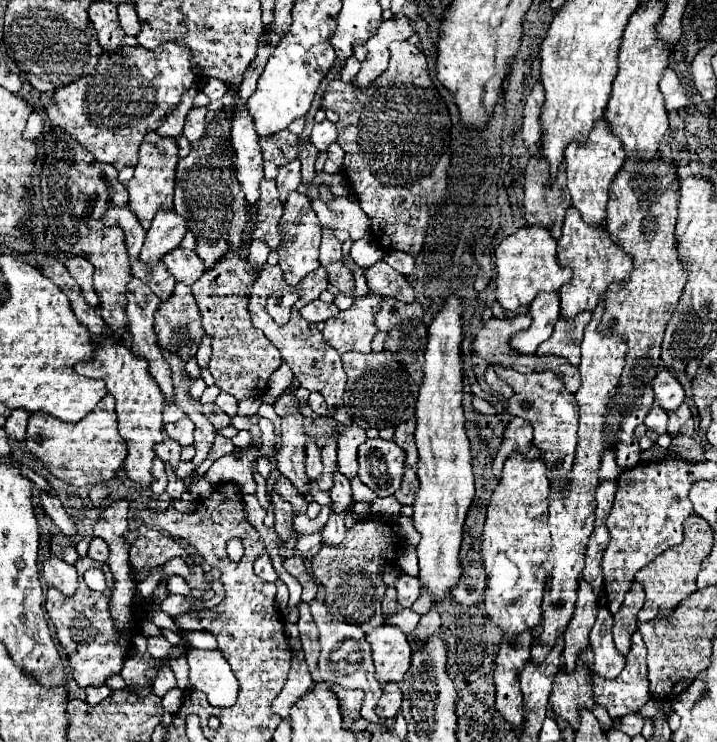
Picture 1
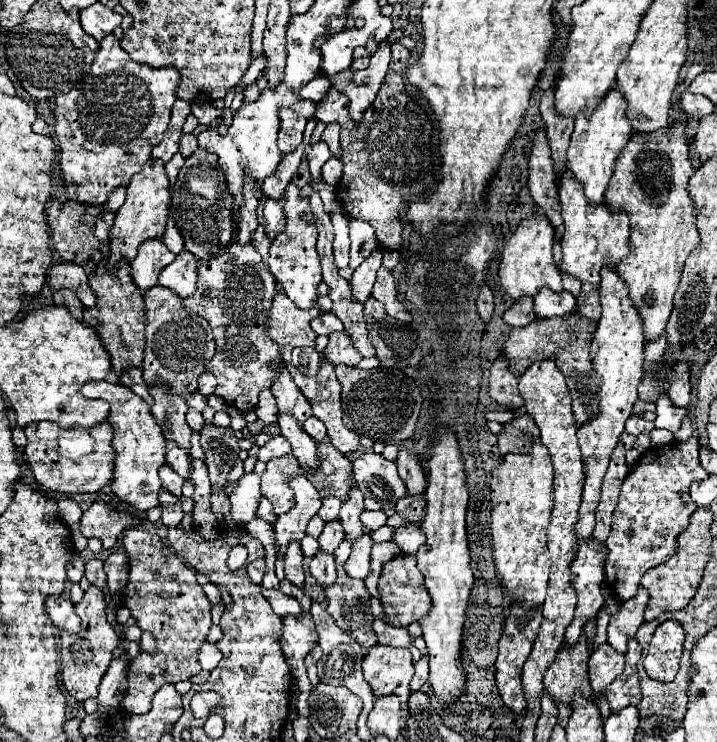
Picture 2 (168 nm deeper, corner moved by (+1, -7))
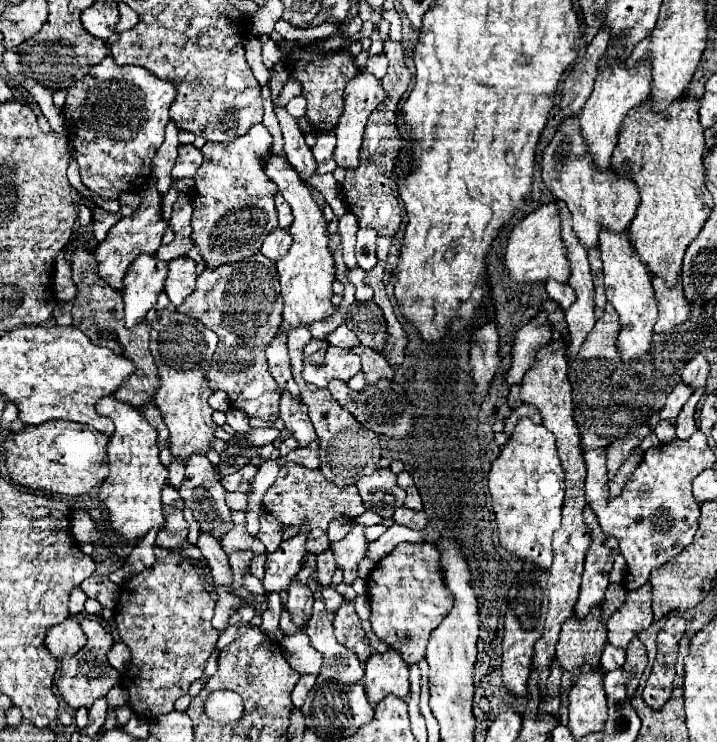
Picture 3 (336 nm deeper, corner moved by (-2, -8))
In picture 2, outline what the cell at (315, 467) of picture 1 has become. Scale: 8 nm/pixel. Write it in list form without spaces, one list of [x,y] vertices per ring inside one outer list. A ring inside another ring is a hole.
[[[281,414],[279,426],[281,426],[281,434],[289,440],[293,448],[293,456],[299,460],[299,464],[305,470],[319,470],[321,468],[321,458],[317,456],[319,444],[289,414]]]

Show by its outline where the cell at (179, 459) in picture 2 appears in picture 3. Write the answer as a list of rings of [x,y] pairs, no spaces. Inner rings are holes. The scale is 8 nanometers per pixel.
[[[168,451],[162,453],[162,459],[166,459],[164,465],[168,467],[168,483],[172,483],[172,487],[178,487],[180,489],[180,483],[184,479],[184,465],[178,463]]]

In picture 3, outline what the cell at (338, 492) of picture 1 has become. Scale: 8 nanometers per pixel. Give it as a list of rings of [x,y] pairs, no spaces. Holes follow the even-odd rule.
[[[330,549],[316,557],[316,571],[318,571],[316,579],[320,585],[324,585],[324,587],[332,585],[332,575],[336,571],[336,565],[334,565],[334,555]]]

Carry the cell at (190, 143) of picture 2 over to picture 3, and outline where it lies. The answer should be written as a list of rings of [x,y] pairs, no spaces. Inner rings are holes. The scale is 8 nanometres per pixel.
[[[182,145],[178,149],[178,159],[172,167],[172,179],[184,179],[184,177],[194,177],[196,169],[202,163],[202,153],[194,145]]]

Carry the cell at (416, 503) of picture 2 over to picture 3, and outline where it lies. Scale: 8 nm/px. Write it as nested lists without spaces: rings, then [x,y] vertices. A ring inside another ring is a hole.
[[[400,507],[400,509],[392,515],[392,519],[394,519],[398,525],[410,527],[410,529],[424,529],[424,525],[428,523],[424,511],[412,511],[412,509],[408,509],[408,507]]]

